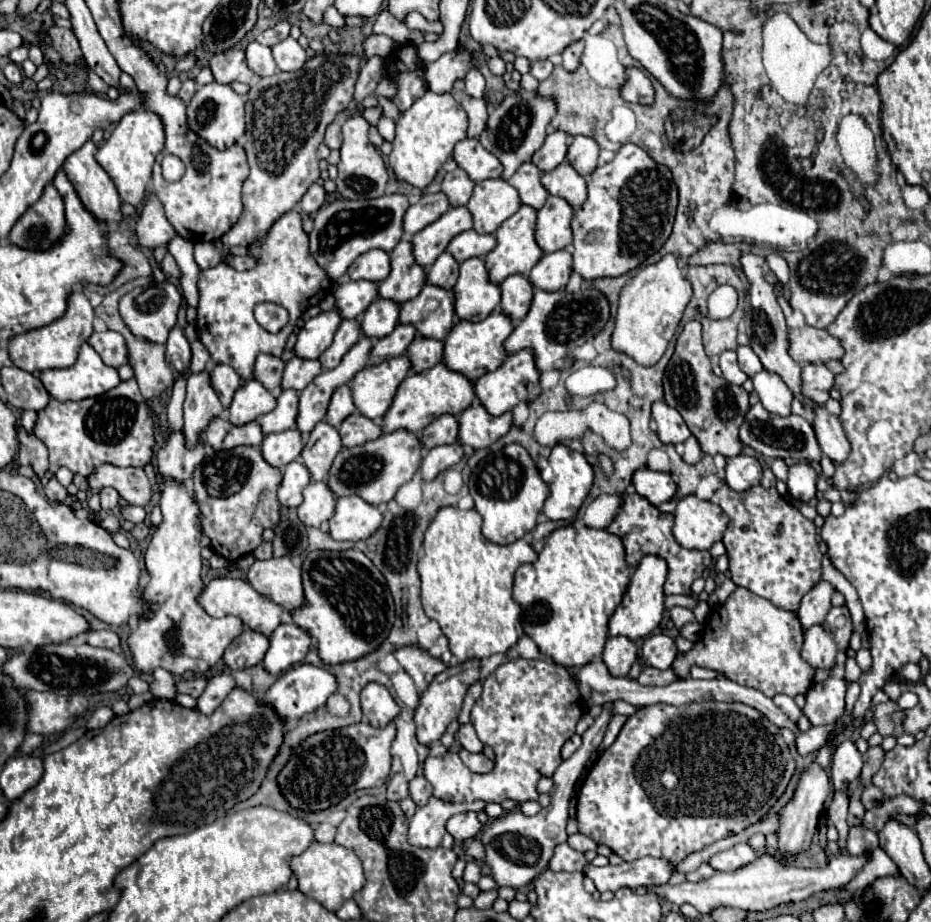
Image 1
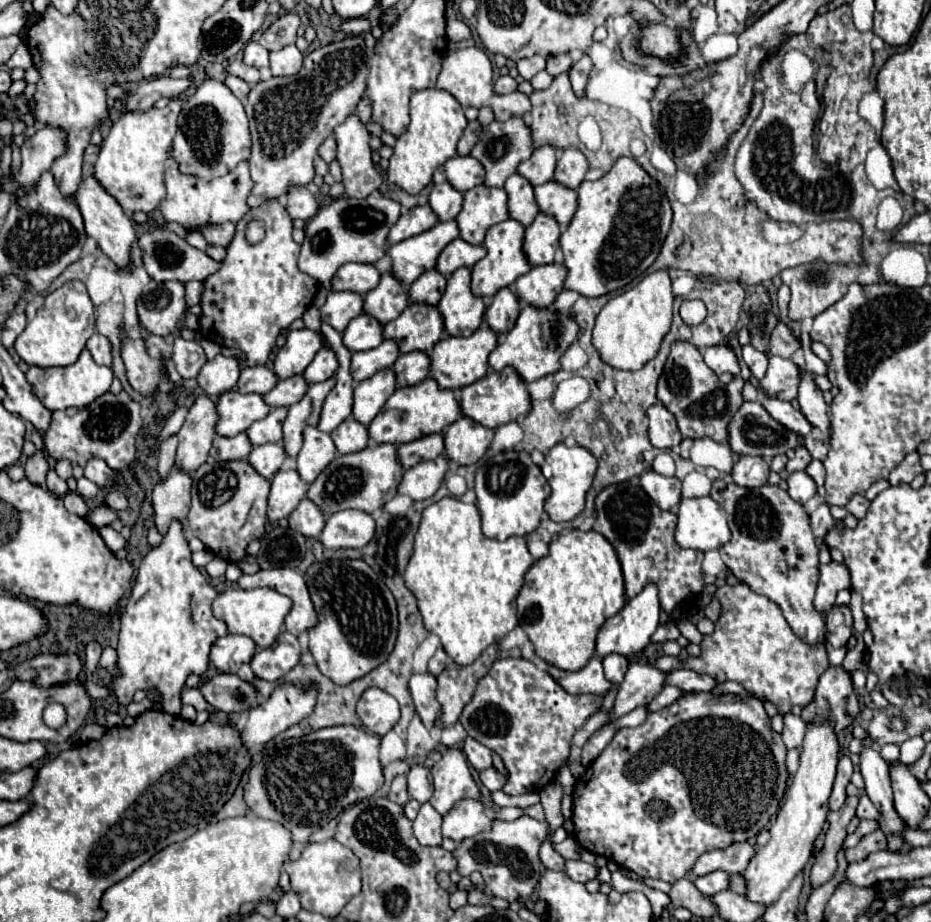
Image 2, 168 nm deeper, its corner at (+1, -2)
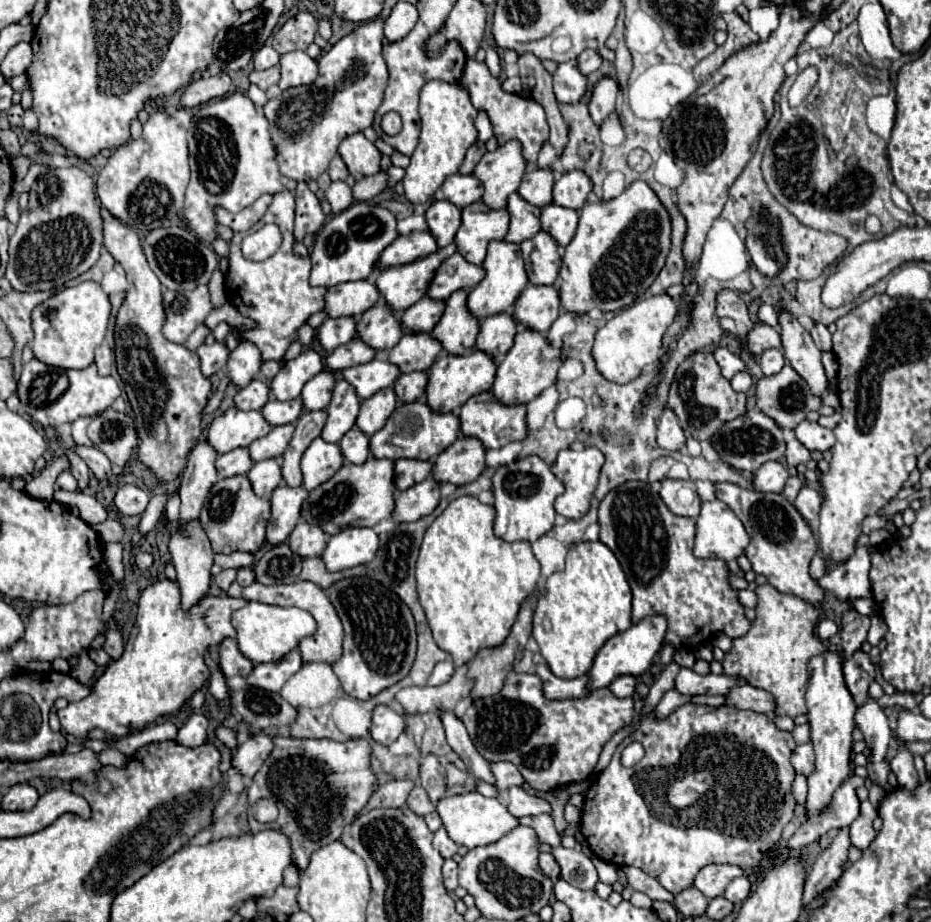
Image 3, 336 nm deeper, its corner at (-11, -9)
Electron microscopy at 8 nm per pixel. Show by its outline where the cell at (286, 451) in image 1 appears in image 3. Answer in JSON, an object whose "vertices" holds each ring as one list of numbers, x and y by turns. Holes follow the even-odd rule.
{"vertices":[[275,458,265,460,265,462,257,462,253,464,253,468,247,474,253,492,261,498,269,496,279,484,281,484,281,466]]}

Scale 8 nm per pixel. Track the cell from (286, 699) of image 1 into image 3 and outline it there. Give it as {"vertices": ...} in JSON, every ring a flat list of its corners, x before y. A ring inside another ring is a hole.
{"vertices":[[257,732,253,738,247,738,241,748,233,754,231,766,241,774,241,776,255,776,257,770,263,766,265,758,273,750,273,736,267,732]]}

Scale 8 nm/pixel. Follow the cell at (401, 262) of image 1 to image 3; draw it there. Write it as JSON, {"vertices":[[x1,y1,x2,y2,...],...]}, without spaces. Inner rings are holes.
{"vertices":[[379,302,377,306,369,308,357,320,357,336,373,350,391,350,401,340,403,328,397,314,385,304]]}

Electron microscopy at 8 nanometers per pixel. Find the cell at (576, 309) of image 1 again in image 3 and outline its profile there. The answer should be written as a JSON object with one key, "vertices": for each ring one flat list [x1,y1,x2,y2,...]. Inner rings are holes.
{"vertices":[[519,330,511,350,505,354,505,358,497,366,497,376,493,384,495,400,503,406,517,406,517,404,531,402,545,388,555,384,557,370,561,364,563,364,561,350,549,346,543,334,533,334,533,330]]}

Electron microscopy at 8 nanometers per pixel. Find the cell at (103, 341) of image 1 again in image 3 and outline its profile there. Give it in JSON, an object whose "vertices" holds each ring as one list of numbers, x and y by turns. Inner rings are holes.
{"vertices":[[101,344,97,350,95,350,95,364,99,368,99,376,107,376,111,372,111,366,115,362,115,354,113,350,107,346,107,344]]}

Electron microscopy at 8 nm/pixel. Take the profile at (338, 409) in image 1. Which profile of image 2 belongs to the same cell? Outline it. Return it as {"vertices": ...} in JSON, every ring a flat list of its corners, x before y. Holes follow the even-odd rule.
{"vertices":[[321,323,321,331,327,339,329,345,333,345,333,349,337,351,337,359,339,359,339,369,335,373,337,383,335,387,329,391,325,403,323,403,323,411,321,411,321,421,319,421,319,429,325,433,331,433,339,423,343,423,351,411,353,411,353,377,349,373,349,363,351,363,351,351,343,345,343,333,335,331,329,323]]}

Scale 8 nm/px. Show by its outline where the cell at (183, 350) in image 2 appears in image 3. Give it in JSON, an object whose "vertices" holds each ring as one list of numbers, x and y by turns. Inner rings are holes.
{"vertices":[[213,342,213,344,199,346,197,354,201,358,201,370,209,378,215,372,219,372,219,370,225,368,227,356,229,356,229,348,225,344,221,344,221,342]]}

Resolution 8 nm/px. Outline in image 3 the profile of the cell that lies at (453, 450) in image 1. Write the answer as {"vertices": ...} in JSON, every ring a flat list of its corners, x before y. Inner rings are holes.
{"vertices":[[433,478,411,486,409,490,395,494,393,520,395,522,415,522,427,514,431,514,439,504,439,484]]}

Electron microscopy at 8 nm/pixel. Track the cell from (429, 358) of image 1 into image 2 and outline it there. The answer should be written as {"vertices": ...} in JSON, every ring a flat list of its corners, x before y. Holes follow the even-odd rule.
{"vertices":[[409,351,401,353,393,365,393,371,397,375,397,383,401,387,405,385,417,385,421,379,427,379,431,373,431,359,425,351]]}

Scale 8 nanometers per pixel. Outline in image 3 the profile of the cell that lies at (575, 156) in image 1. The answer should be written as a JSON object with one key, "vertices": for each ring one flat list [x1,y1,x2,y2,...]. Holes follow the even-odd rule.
{"vertices":[[579,170,567,172,555,182,551,202,563,208,581,210,583,204,587,202,591,188,593,188,593,182,589,176,585,176,585,172,579,172]]}

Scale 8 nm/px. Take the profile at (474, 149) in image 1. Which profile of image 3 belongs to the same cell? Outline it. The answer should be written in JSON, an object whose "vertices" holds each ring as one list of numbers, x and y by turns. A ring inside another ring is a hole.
{"vertices":[[453,174,443,182,441,190,443,190,445,200,455,204,457,208,465,208,473,202,479,202,481,194,483,194,481,182,477,182,477,178,473,178,473,174,469,174,469,176]]}

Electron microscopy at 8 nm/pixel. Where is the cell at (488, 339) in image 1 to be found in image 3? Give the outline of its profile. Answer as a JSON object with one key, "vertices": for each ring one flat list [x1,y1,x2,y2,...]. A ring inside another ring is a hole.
{"vertices":[[441,352,439,358,433,362,433,366,429,368,429,380,427,380,427,406,433,412,457,412,471,396,481,394,485,390,489,390,493,386,495,380,495,364,493,360,485,354,485,352,471,352,467,356,453,356,447,352]]}

